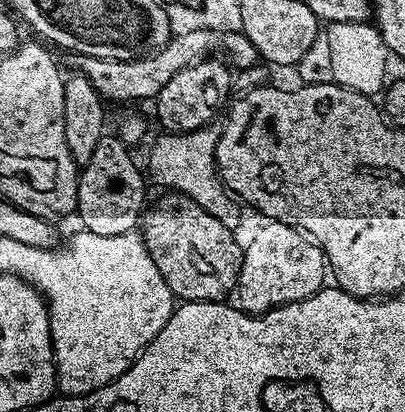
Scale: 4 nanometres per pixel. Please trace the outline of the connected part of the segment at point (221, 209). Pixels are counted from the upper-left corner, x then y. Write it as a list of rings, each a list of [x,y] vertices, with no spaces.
[[[205,127],[187,131],[164,131],[161,134],[148,153],[147,176],[164,185],[160,187],[165,190],[194,199],[198,207],[210,211],[210,215],[214,215],[214,219],[218,219],[218,223],[222,223],[227,229],[239,230],[241,206],[235,196],[226,192],[220,174],[216,172],[216,144],[220,138],[219,132],[215,128]]]

